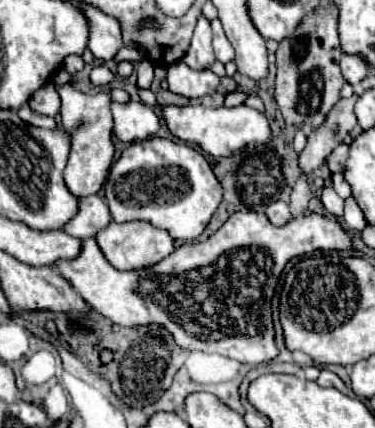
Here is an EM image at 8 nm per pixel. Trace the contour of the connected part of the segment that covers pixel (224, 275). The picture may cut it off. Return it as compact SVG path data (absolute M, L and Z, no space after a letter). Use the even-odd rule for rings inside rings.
M236 212L224 226L212 234L206 242L200 244L182 244L168 258L158 264L142 270L122 272L116 270L102 254L94 238L84 240L82 252L74 260L60 260L56 268L60 274L76 288L76 292L102 316L110 318L120 326L160 326L172 334L174 342L184 350L202 350L218 352L222 356L246 362L260 364L274 360L278 356L276 332L272 320L272 298L278 288L284 266L302 254L312 254L316 250L348 250L350 238L336 220L330 220L320 214L308 214L292 218L284 226L272 226L272 222L262 212Z

